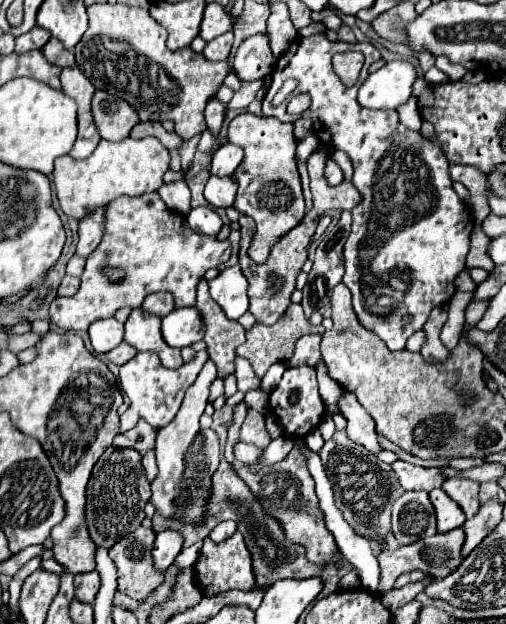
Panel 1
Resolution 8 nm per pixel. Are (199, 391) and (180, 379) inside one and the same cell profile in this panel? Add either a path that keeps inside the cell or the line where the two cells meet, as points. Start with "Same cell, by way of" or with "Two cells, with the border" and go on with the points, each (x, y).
Two cells, with the border (158, 430), (166, 427), (175, 418), (187, 389), (195, 383), (202, 366), (206, 363), (206, 358), (208, 358)

